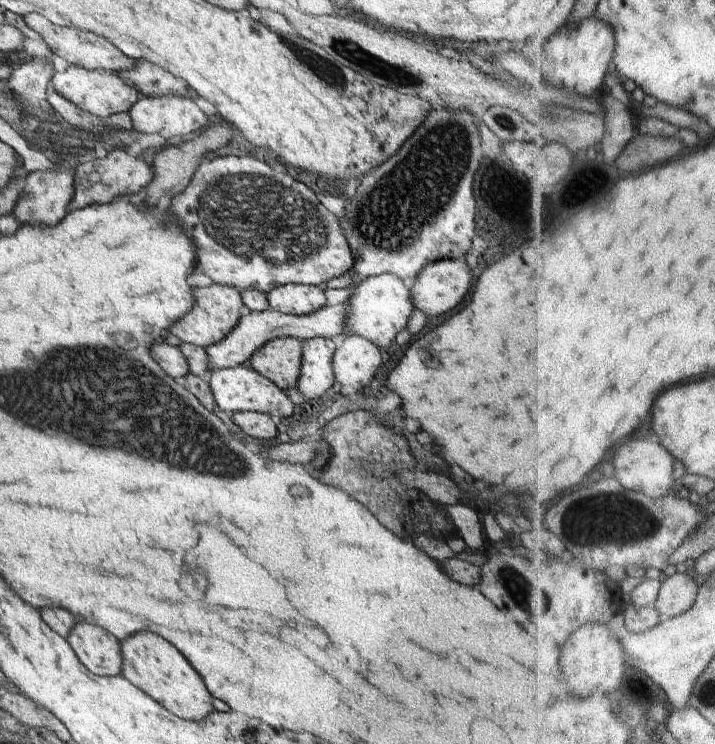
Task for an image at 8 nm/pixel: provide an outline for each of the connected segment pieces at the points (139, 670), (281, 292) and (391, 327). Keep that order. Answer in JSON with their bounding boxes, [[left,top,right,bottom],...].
[[120,632,214,721],[267,284,326,315],[345,273,415,354]]

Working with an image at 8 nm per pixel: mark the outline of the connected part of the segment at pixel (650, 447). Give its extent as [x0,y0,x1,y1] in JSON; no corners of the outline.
[613,438,677,497]

